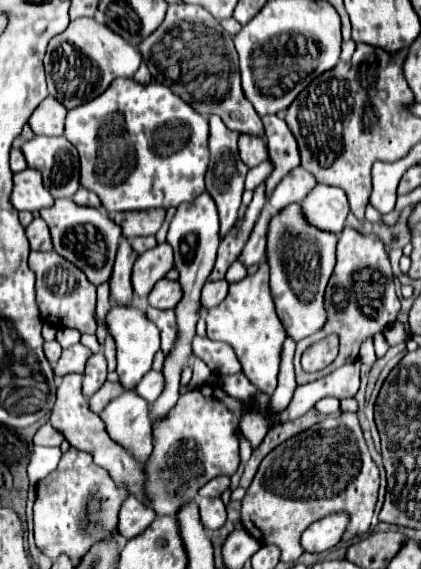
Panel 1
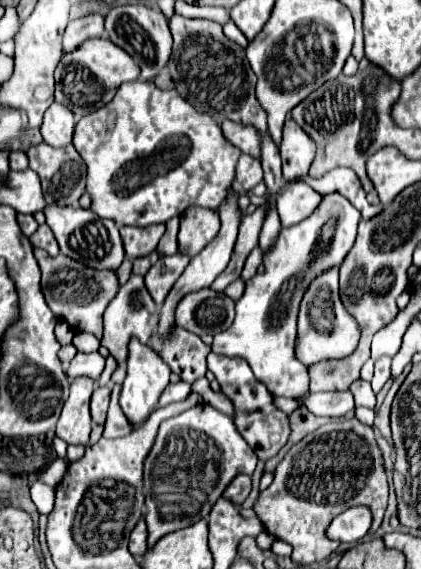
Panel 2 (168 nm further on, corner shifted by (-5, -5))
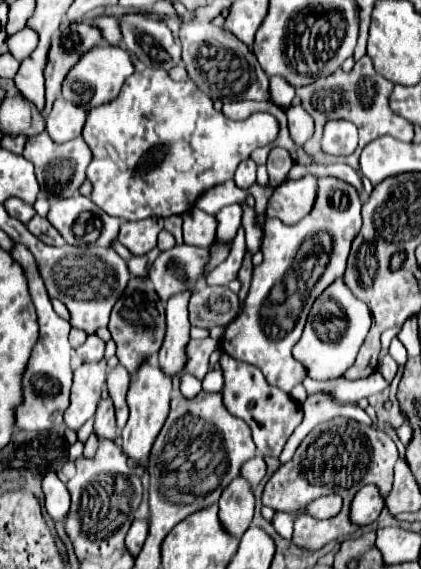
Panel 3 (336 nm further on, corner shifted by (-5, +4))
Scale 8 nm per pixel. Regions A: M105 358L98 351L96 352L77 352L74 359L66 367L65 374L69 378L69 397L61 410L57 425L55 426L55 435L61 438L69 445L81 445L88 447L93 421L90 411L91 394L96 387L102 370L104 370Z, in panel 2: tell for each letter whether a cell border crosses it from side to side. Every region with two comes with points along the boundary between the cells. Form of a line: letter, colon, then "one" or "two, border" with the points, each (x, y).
A: two, border (70, 380), (78, 376), (87, 376), (95, 382)

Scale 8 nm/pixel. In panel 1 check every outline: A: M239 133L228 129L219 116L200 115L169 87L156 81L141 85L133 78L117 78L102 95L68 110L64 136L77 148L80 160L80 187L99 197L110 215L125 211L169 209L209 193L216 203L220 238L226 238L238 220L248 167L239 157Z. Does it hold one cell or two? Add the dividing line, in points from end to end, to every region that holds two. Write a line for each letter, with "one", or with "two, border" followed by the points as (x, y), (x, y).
A: two, border (208, 116), (209, 133), (207, 149), (209, 151), (209, 161), (204, 177), (206, 191)

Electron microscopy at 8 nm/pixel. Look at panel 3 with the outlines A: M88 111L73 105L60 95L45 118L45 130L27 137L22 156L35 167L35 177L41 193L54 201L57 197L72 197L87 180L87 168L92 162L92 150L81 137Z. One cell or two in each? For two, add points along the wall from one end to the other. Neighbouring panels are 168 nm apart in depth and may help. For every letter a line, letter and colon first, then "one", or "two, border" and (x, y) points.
A: two, border (45, 130), (53, 140), (59, 143), (80, 136)

